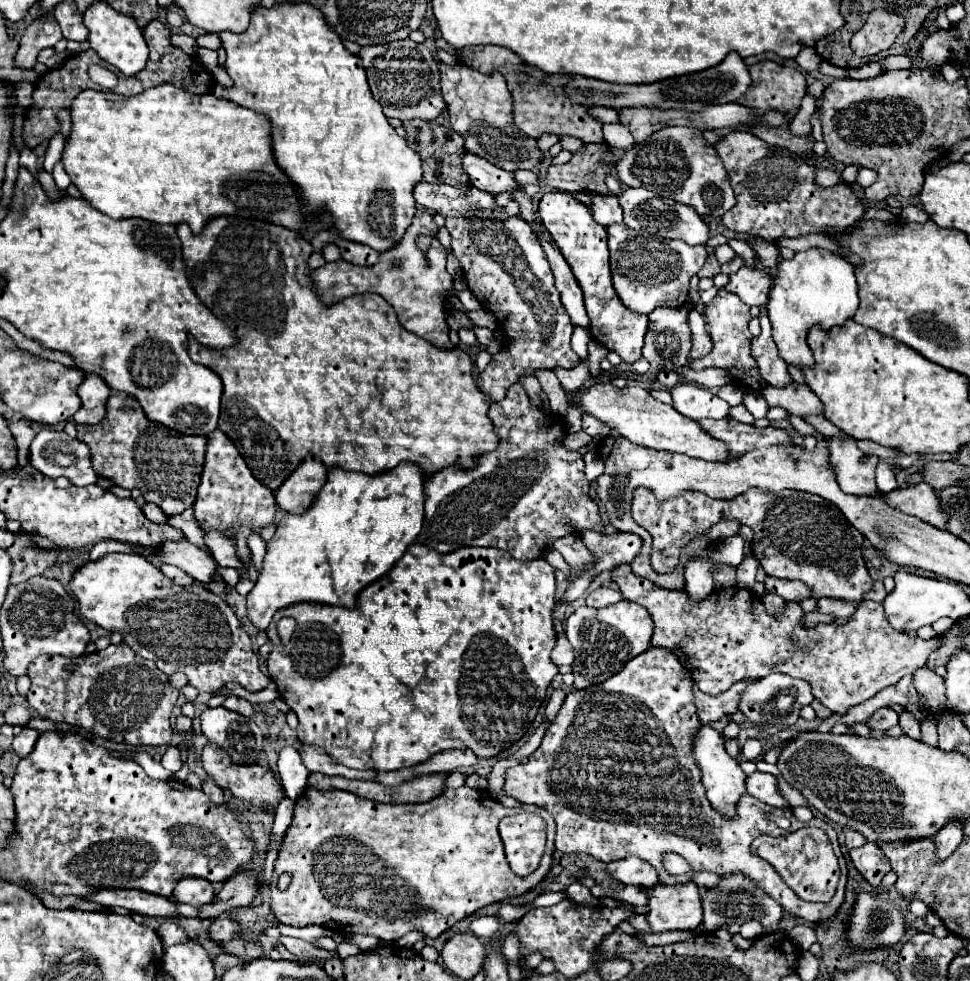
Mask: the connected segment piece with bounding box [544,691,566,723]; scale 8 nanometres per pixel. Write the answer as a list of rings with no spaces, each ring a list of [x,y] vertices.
[[[554,691],[554,693],[550,695],[548,705],[546,705],[546,713],[544,713],[546,723],[552,723],[552,721],[556,719],[556,715],[558,715],[558,711],[560,711],[560,705],[562,705],[564,697],[566,697],[566,693],[564,693],[564,691]]]

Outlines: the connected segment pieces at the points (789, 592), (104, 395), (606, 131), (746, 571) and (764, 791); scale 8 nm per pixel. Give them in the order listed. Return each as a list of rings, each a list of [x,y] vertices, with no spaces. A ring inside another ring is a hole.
[[[766,577],[764,587],[768,593],[776,593],[788,601],[802,601],[810,597],[808,587],[802,581],[788,581],[788,579],[776,579],[776,577]]]
[[[88,373],[84,383],[78,387],[78,397],[82,399],[82,409],[78,411],[76,421],[84,421],[90,425],[100,423],[100,419],[104,419],[106,401],[110,397],[110,387],[104,383],[104,379]]]
[[[621,123],[604,125],[603,134],[604,141],[613,148],[626,150],[635,144],[628,128]]]
[[[752,555],[744,557],[744,561],[738,567],[738,575],[736,575],[738,587],[746,587],[748,591],[752,591],[752,587],[756,583],[756,571],[758,571],[758,561]]]
[[[760,771],[752,773],[746,779],[746,793],[760,799],[760,801],[764,801],[764,803],[768,803],[770,807],[788,807],[788,801],[780,793],[774,775],[760,773]]]

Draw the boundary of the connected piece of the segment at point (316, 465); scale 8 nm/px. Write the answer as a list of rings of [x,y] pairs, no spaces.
[[[308,455],[296,471],[274,491],[276,505],[286,513],[302,513],[318,495],[320,487],[326,483],[328,467],[316,459],[314,455]]]

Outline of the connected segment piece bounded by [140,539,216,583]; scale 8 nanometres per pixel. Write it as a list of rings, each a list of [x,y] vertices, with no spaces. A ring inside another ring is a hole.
[[[186,539],[160,543],[160,551],[156,551],[156,555],[148,555],[148,551],[142,551],[140,555],[150,559],[152,563],[176,565],[176,567],[180,567],[182,571],[186,571],[190,577],[194,577],[200,583],[212,581],[212,577],[216,573],[214,559],[206,551],[202,551],[200,547],[192,545]]]

